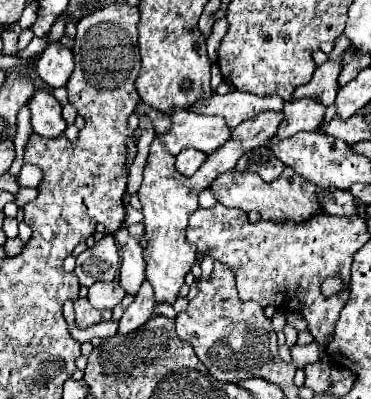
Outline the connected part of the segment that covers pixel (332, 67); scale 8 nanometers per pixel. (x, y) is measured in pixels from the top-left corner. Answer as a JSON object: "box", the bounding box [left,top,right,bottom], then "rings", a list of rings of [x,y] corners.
{"box":[314,34,350,106],"rings":[[[340,34],[334,42],[334,50],[328,54],[328,60],[314,72],[314,98],[330,106],[338,94],[338,76],[342,66],[342,54],[350,48],[350,40]]]}

